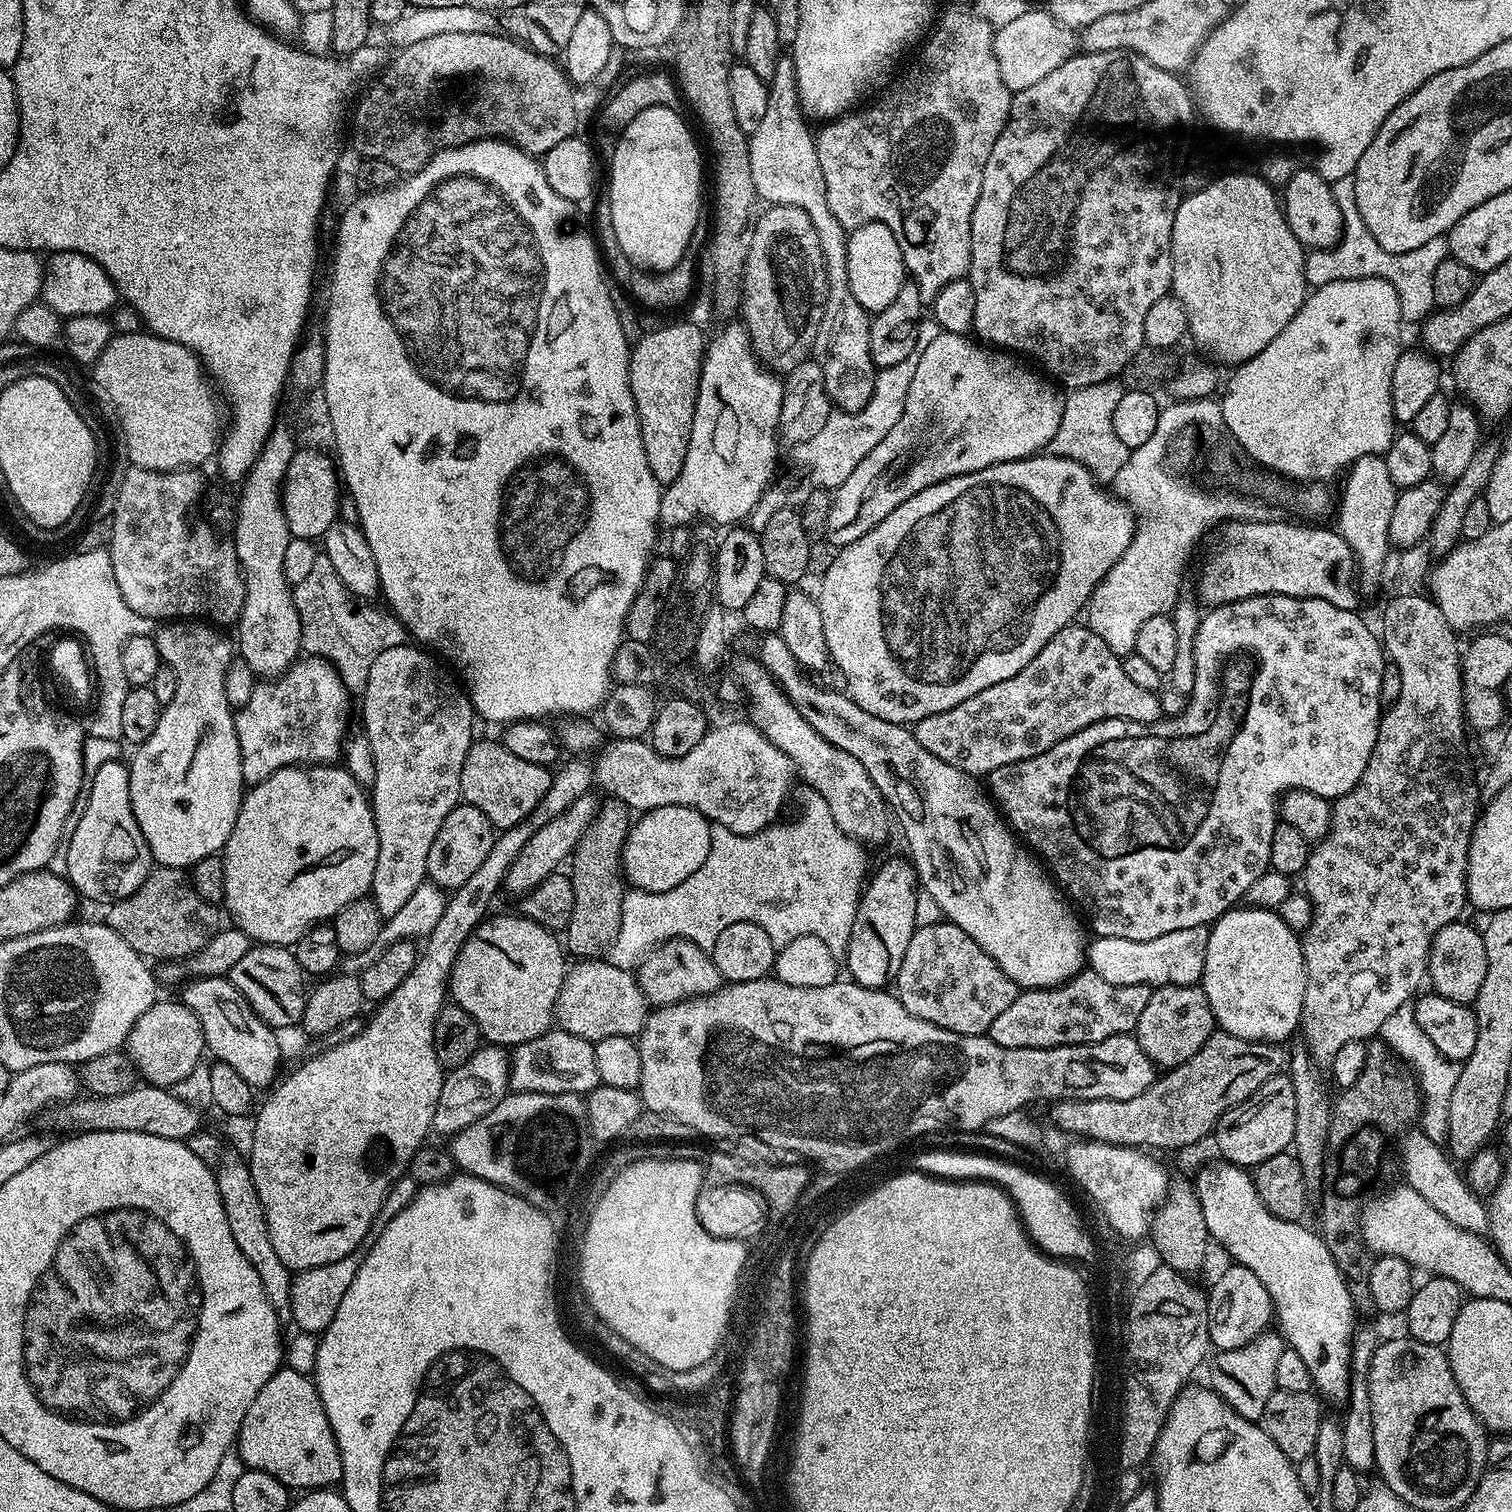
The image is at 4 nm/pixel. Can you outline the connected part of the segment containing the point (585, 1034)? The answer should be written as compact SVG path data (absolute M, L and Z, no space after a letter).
M584 958L576 965L567 969L562 990L556 999L556 1011L554 1020L563 1031L574 1034L583 1040L598 1041L602 1038L614 1038L615 1036L639 1037L640 1031L648 1020L650 1005L638 986L635 975L629 969L614 966L604 958Z

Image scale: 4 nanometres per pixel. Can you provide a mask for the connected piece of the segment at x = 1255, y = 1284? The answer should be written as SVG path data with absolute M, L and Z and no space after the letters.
M1235 1262L1229 1265L1229 1268L1213 1282L1212 1289L1209 1287L1206 1292L1211 1347L1221 1352L1246 1346L1254 1337L1261 1336L1271 1325L1268 1323L1273 1323L1274 1320L1272 1299L1266 1286L1258 1282L1258 1274Z

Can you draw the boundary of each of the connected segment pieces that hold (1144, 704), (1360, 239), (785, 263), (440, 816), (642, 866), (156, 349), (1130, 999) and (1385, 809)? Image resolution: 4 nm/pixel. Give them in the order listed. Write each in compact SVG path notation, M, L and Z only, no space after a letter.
M1069 626L1054 634L1054 638L1050 638L1050 642L1046 642L1046 646L1042 646L1042 650L1038 650L1038 654L1034 654L1034 658L1030 658L1014 678L994 682L994 686L978 690L974 698L966 698L966 702L958 702L958 706L950 710L922 718L914 725L916 741L926 746L930 754L942 758L942 762L958 766L958 770L973 778L984 778L989 772L998 770L998 766L1034 758L1050 750L1050 746L1062 742L1067 736L1075 736L1078 730L1091 728L1098 720L1127 720L1133 724L1155 725L1155 720L1162 716L1159 695L1137 686L1126 675L1126 670L1122 670L1121 657L1114 655L1110 646L1106 646L1106 642L1102 642L1091 628L1076 627Z
M1351 182L1332 184L1334 202L1338 202L1338 210L1342 210L1344 229L1339 242L1332 248L1317 248L1309 251L1304 258L1304 277L1312 288L1321 288L1330 282L1353 280L1354 278L1382 278L1398 290L1401 321L1416 320L1423 322L1436 308L1434 302L1434 270L1438 270L1438 262L1449 259L1448 241L1444 236L1426 242L1426 246L1418 246L1418 250L1409 252L1387 252L1374 242L1374 234L1366 230L1366 222L1362 222L1362 214L1358 214L1358 202L1354 202L1354 186Z
M806 218L806 226L792 232L782 230L772 236L768 244L768 266L772 274L774 294L780 306L780 314L786 322L786 328L794 336L796 360L792 364L776 364L775 366L790 366L794 371L803 360L809 359L816 343L818 326L822 322L822 314L828 297L828 279L826 278L826 262L822 258L822 246L818 234L814 230L814 222Z
M414 644L384 650L370 668L366 690L361 699L362 730L370 742L375 768L370 803L379 842L370 896L384 920L402 910L414 890L425 883L428 872L426 858L429 857L430 846L450 810L461 803L462 762L466 762L466 754L474 743L472 701L467 691L454 678L452 681L451 676L434 659L431 653Z
M658 806L643 813L637 820L640 821L637 824L635 821L628 829L622 853L622 871L632 888L640 888L644 892L674 890L674 886L686 882L686 878L690 878L690 874L706 862L706 854L710 854L712 824L698 810L690 806Z
M147 330L134 334L116 334L96 360L94 371L97 386L108 395L109 402L116 407L129 465L151 472L179 472L195 469L200 466L196 464L210 459L211 456L213 459L217 455L222 443L222 400L195 352L173 340L153 336Z
M1081 970L1055 988L1030 988L1021 991L994 1018L986 1033L998 1046L1007 1048L1053 1048L1067 1044L1093 1044L1102 1038L1135 1033L1138 1018L1146 1010L1153 989L1147 984L1118 986L1098 978L1091 970Z
M1393 595L1388 601L1389 604L1384 608L1382 647L1390 657L1391 663L1398 666L1402 678L1402 694L1398 694L1395 702L1387 705L1386 711L1381 715L1378 738L1370 754L1370 762L1366 762L1366 770L1362 770L1362 778L1358 778L1354 790L1336 797L1332 804L1330 830L1324 835L1323 840L1309 851L1308 861L1302 873L1304 880L1302 888L1312 903L1312 921L1302 934L1306 990L1299 1031L1304 1032L1303 1047L1320 1066L1331 1065L1338 1050L1342 1050L1346 1042L1371 1041L1379 1033L1382 1022L1386 1022L1386 1018L1390 1018L1390 1014L1394 1014L1398 1006L1409 1003L1421 991L1420 983L1424 984L1428 976L1428 956L1431 954L1435 936L1448 923L1459 921L1462 916L1460 911L1466 908L1468 847L1482 811L1478 776L1472 773L1472 764L1468 761L1468 744L1464 741L1466 701L1462 679L1462 648L1456 645L1458 633L1450 626L1450 622L1446 622L1446 614L1442 614L1442 610L1438 610L1436 603L1427 595Z

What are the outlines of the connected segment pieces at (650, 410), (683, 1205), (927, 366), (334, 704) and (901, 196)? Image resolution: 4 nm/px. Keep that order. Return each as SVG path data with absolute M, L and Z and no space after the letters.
M664 324L648 332L640 341L633 343L628 357L630 390L638 410L638 422L642 430L642 446L646 450L646 462L650 462L650 474L662 486L670 485L686 462L686 450L690 446L690 430L694 422L694 406L700 385L700 367L704 361L706 332L696 324Z
M636 1160L626 1169L622 1169L610 1186L602 1194L600 1200L591 1205L592 1217L584 1228L584 1238L580 1248L580 1277L578 1283L588 1300L593 1313L599 1316L599 1323L617 1332L622 1339L632 1346L643 1358L652 1358L659 1366L670 1370L686 1371L702 1369L704 1357L708 1356L720 1336L725 1320L725 1309L728 1309L729 1292L732 1292L733 1280L740 1269L743 1259L743 1246L738 1244L720 1244L720 1240L708 1240L700 1228L696 1228L696 1220L692 1220L692 1196L696 1196L696 1180L703 1180L701 1165L695 1160Z
M941 330L938 338L919 352L902 418L870 450L872 466L878 466L880 474L860 500L858 520L844 530L830 530L826 526L826 540L833 544L833 549L858 542L886 514L898 510L906 498L938 482L986 470L986 466L1026 460L1047 449L1062 420L1064 396L1056 393L1039 371L1031 372L1029 365L1013 353L968 339L972 338Z
M305 655L275 679L268 678L257 683L254 694L250 694L250 702L234 712L245 785L261 784L270 778L270 774L289 766L335 765L341 759L342 745L346 739L344 726L348 716L348 699L349 690L336 671L335 664L320 656Z
M967 3L966 5L952 4L944 13L942 12L939 13L934 27L927 33L919 49L920 57L913 62L912 69L877 104L872 104L861 112L852 110L845 115L837 116L836 119L827 121L821 127L824 128L821 132L815 133L818 166L822 166L822 182L826 184L826 203L834 213L834 218L842 222L845 230L866 226L866 222L875 220L882 220L886 226L890 226L890 234L894 234L894 238L898 240L898 250L902 250L907 275L914 278L918 286L918 294L925 306L931 305L932 300L938 298L942 286L955 280L965 279L968 275L970 222L974 214L974 206L978 202L978 194L982 190L982 170L986 166L986 158L990 158L990 150L994 150L994 142L998 134L1002 134L1006 126L1014 95L1006 86L1006 82L1002 82L1002 74L998 74L998 62L992 49L993 26L984 21Z

